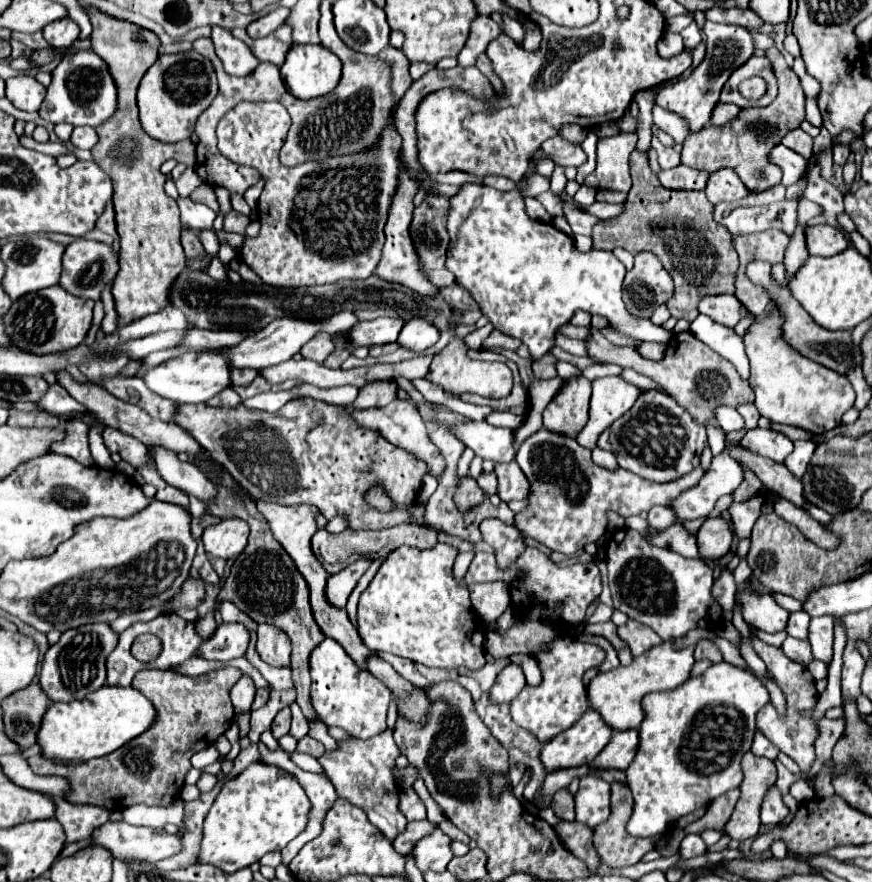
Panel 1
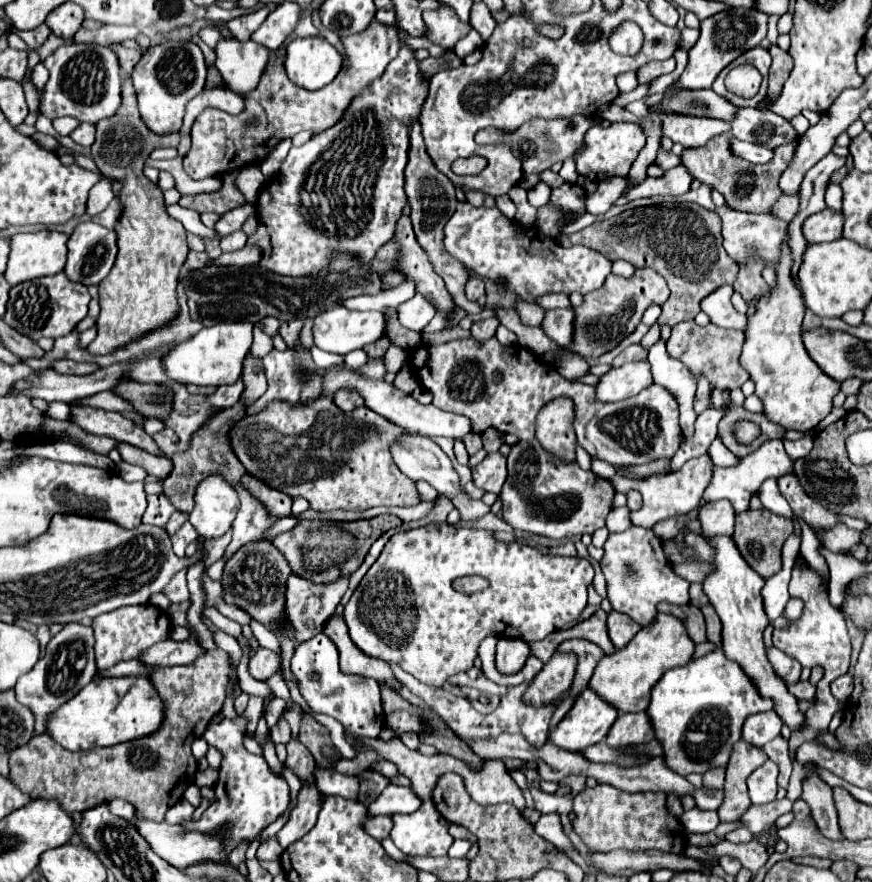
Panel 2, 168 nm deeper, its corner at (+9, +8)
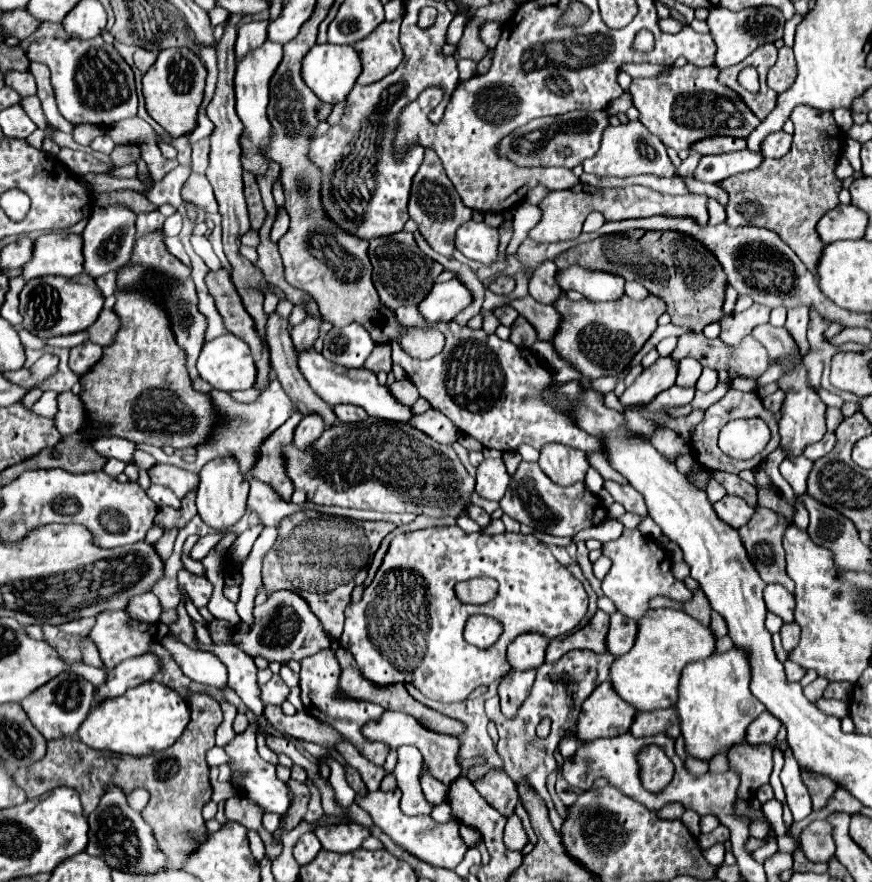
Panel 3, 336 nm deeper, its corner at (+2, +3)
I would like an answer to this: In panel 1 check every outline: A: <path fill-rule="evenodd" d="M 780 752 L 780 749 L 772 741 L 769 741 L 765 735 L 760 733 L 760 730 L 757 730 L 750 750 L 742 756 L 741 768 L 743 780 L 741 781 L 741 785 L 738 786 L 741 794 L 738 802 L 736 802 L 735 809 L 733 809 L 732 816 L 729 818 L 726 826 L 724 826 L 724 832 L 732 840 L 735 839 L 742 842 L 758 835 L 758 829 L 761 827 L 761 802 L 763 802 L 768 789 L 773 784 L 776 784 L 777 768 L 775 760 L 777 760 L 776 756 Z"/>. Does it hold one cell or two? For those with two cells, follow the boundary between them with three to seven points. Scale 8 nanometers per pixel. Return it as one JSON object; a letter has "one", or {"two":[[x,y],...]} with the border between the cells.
{"A":{"two":[[748,750],[757,756],[764,756],[774,760]]}}

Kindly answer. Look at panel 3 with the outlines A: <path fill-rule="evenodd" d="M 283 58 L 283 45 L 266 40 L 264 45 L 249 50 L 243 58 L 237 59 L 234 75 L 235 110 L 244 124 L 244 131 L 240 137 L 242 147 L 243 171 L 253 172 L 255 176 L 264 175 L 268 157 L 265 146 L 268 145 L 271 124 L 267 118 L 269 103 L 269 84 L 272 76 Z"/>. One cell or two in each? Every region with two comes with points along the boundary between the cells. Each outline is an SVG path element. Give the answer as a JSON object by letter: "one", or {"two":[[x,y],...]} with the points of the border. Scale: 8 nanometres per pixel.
{"A":"one"}

